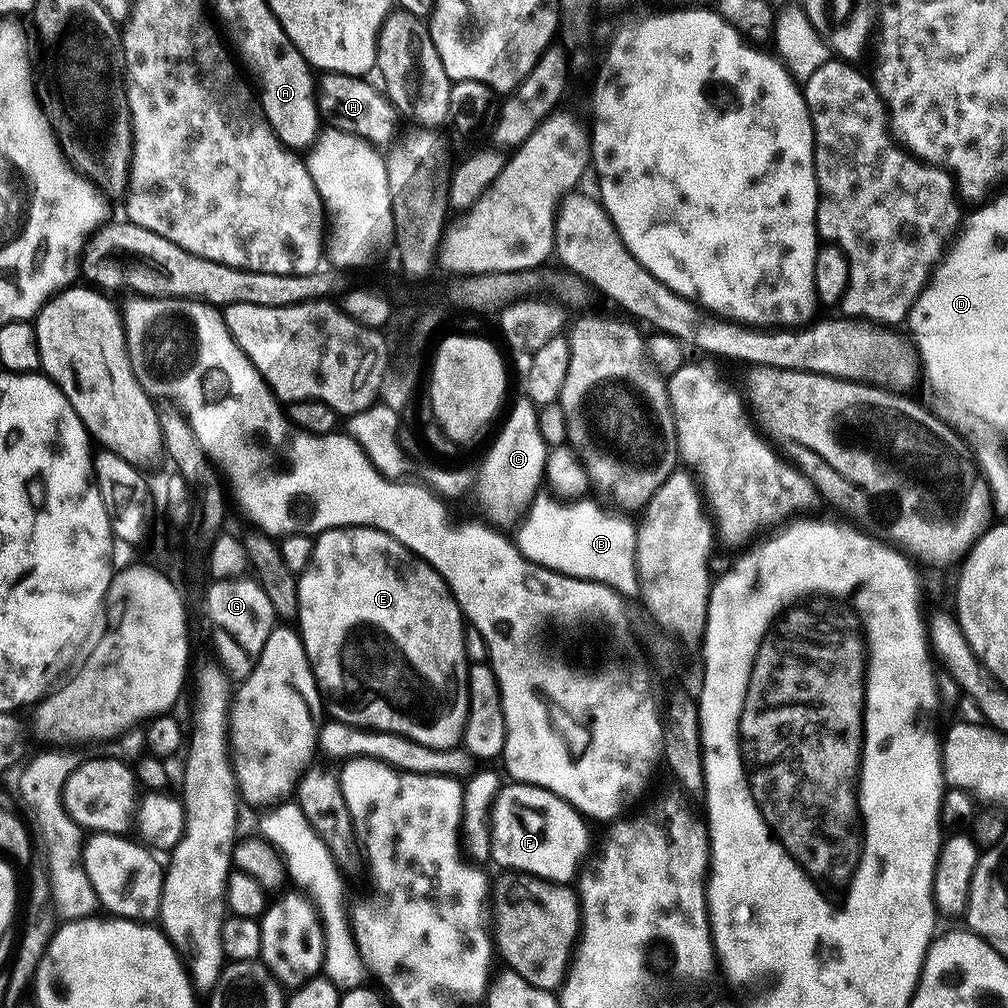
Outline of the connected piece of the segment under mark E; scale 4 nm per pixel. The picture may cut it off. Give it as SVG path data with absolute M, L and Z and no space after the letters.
M331 528L319 533L312 545L312 561L298 576L298 631L312 673L316 675L316 684L320 688L323 703L328 708L328 716L356 728L367 728L374 732L393 732L422 742L422 746L431 748L455 748L464 739L464 727L468 717L468 665L470 663L464 645L466 621L460 611L452 591L442 577L428 565L421 556L415 556L406 546L402 546L390 534L377 528Z

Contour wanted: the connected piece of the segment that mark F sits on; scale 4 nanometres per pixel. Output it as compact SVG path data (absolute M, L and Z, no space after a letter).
M508 782L500 789L496 801L492 803L492 858L491 863L501 864L501 869L525 872L527 876L537 876L552 880L555 884L568 884L578 876L576 867L588 852L588 828L585 817L572 805L567 804L558 794L533 784Z

